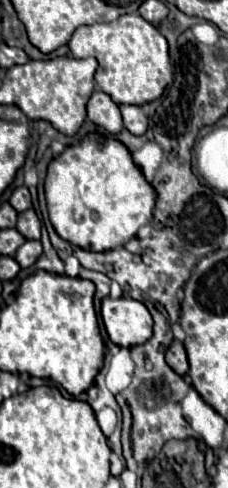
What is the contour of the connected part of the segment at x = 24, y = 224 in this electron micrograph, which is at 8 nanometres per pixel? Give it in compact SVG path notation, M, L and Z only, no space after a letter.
M33 208L25 210L19 214L19 220L17 220L17 230L25 236L25 238L35 238L39 240L41 238L41 222L35 214Z

